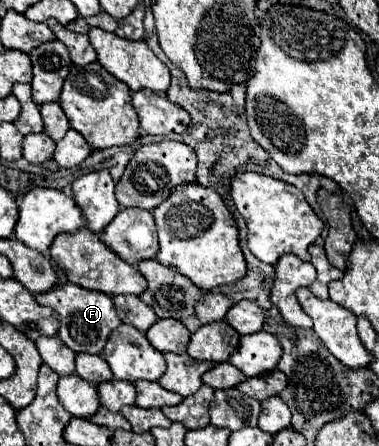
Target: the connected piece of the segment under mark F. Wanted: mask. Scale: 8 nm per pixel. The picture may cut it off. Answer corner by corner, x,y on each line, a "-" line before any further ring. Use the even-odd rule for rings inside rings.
57,284
55,288
51,288
49,292
43,294
35,294
35,300
43,306
53,308
59,314
59,338
63,340
63,344
67,344
73,352
89,352
89,354
101,354
101,350
105,348
105,342
109,338
109,334
121,324
113,300
111,296
103,294
103,292
91,292
85,288
79,288
77,284

